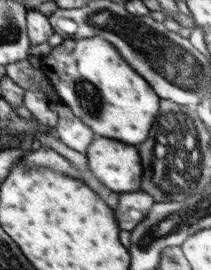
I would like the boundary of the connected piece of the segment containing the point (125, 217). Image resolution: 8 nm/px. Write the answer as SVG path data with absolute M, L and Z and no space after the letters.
M143 191L121 195L119 207L117 207L117 213L115 213L121 229L123 231L131 231L137 223L143 221L147 211L151 209L151 205L155 202L154 197L143 193Z

